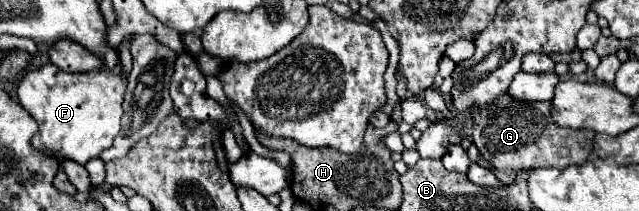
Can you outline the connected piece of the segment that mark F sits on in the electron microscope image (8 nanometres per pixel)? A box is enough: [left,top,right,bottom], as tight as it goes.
[16,62,126,164]

